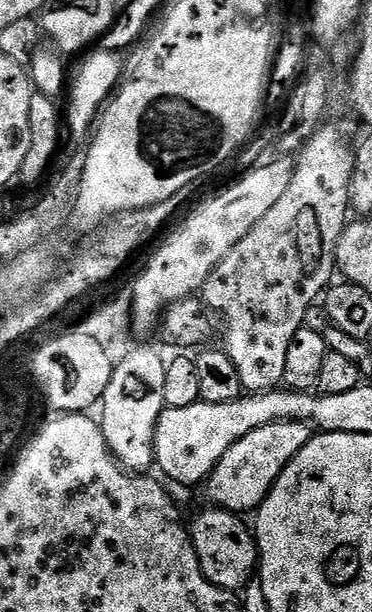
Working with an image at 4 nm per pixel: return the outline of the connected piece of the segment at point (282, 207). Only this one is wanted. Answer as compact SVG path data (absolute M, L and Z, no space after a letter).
M328 124L314 130L311 137L307 139L305 145L301 147L296 155L293 179L287 188L287 192L283 192L283 197L275 203L275 208L271 208L271 212L267 212L267 216L263 216L263 220L259 220L259 224L255 224L255 228L251 228L251 232L247 232L247 236L243 236L243 240L239 240L239 244L235 244L235 248L231 248L231 252L227 252L227 256L223 256L223 260L213 269L211 276L207 276L203 287L204 305L214 315L221 314L222 320L225 321L225 343L223 343L223 349L225 355L231 360L231 364L235 364L235 368L239 372L239 380L246 391L264 392L266 390L276 390L284 383L283 368L287 368L287 348L290 346L291 340L295 340L295 332L299 332L302 326L306 325L308 318L305 317L308 316L309 309L313 306L313 301L316 298L318 301L324 295L330 283L334 281L333 274L335 275L335 267L337 265L337 245L351 218L354 153L354 147L352 145L349 147L349 134L347 131L340 130L337 126L328 126Z

